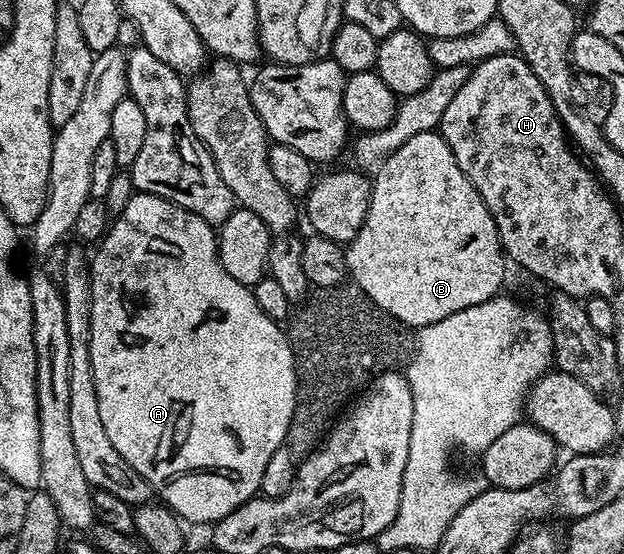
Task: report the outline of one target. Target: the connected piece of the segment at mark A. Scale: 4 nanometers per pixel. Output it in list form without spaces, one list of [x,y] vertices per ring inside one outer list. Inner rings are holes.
[[[135,192],[124,211],[113,218],[97,249],[99,251],[95,255],[92,253],[89,258],[92,280],[92,334],[89,352],[105,433],[113,448],[117,448],[117,452],[153,487],[163,505],[169,507],[184,523],[220,522],[229,516],[229,512],[233,512],[233,508],[245,504],[260,493],[261,476],[265,476],[265,468],[273,452],[284,449],[289,424],[293,420],[297,389],[295,357],[288,335],[280,323],[261,312],[261,304],[257,304],[254,289],[245,284],[237,284],[237,280],[225,272],[219,259],[219,240],[211,223],[161,196]]]

